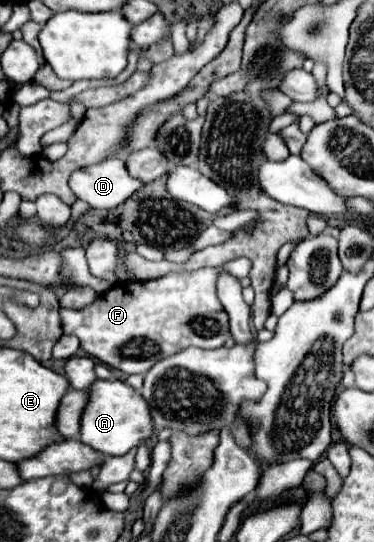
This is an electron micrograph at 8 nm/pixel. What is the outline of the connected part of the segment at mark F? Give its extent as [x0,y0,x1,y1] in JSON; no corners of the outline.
[59,268,229,375]

